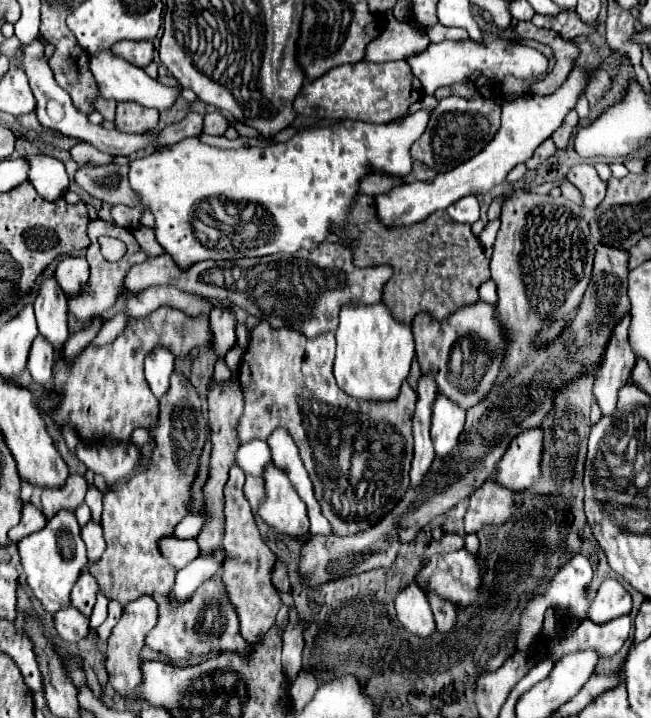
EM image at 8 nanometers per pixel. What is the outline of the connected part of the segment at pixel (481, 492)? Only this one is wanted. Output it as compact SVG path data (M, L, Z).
M494 478L488 480L470 496L468 512L464 516L466 534L478 532L484 524L500 524L510 516L512 504L522 502L516 492L500 486Z

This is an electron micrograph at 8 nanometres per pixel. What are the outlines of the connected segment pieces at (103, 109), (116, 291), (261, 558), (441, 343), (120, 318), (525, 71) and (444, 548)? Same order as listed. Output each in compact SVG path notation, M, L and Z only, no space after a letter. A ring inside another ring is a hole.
M98 96L94 101L94 108L101 113L104 118L115 118L117 103L114 100L106 100Z
M102 218L92 220L92 222L88 224L88 238L90 238L90 242L92 242L92 244L88 246L88 250L86 250L86 260L88 260L88 264L90 264L90 280L88 280L86 288L82 288L82 292L80 292L78 296L68 298L68 310L70 310L70 314L74 314L78 320L86 320L86 318L92 318L92 316L96 316L96 314L104 314L106 310L110 310L110 308L116 304L116 300L122 296L124 276L128 274L128 268L130 268L132 264L138 264L140 260L146 260L146 258L148 258L148 254L140 248L140 244L136 242L136 238L134 238L134 234L132 234L130 228L120 228L118 224L112 224L112 222L108 222L108 220L102 220ZM100 236L120 238L120 240L126 244L126 248L128 248L126 256L124 256L120 262L108 262L108 260L104 260L102 254L100 254L100 248L98 248L98 238L100 238Z
M238 466L230 468L230 478L226 482L226 532L224 532L224 564L222 564L222 584L228 600L236 608L240 618L240 634L246 642L256 644L274 626L276 612L282 608L282 598L272 584L272 572L276 566L276 554L268 548L266 540L260 536L254 514L242 492L244 472Z
M486 302L468 304L444 320L432 320L428 314L414 316L410 324L416 340L416 358L422 372L432 372L438 392L462 408L478 404L500 374L504 358L504 334L494 320L494 306Z
M118 312L114 318L110 318L110 320L104 322L104 326L100 328L100 332L98 332L98 336L94 338L92 346L104 346L104 344L110 344L110 342L126 328L126 324L128 324L128 314Z
M490 30L482 34L482 42L476 42L472 38L468 38L468 40L444 40L444 42L438 42L438 44L432 42L428 46L428 50L416 52L416 56L408 56L406 62L410 64L412 74L416 74L416 78L422 82L422 88L424 88L426 94L434 94L438 88L454 86L456 82L458 84L468 84L468 82L472 82L472 74L476 74L476 72L486 76L492 82L500 82L506 76L514 76L514 78L520 78L520 80L534 80L534 78L542 76L548 70L548 58L540 50L524 46L516 38L500 36L498 32L490 32Z
M448 532L442 540L438 540L438 542L432 542L430 546L428 546L428 550L424 552L424 562L428 562L434 554L440 554L440 552L448 552L448 550L458 550L458 548L462 548L464 546L464 538L462 536L458 536L458 534L452 534L452 532Z

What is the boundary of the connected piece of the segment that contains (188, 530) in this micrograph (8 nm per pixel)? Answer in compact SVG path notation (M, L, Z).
M188 514L188 516L176 526L174 536L176 536L176 538L196 538L202 526L204 526L204 522L202 522L200 516L196 516L196 514Z

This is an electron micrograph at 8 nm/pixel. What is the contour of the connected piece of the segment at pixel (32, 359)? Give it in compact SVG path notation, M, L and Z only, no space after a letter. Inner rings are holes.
M36 336L36 340L32 342L32 348L30 348L30 356L28 356L28 370L36 384L46 386L52 380L54 360L56 360L56 352L54 352L52 344L48 344L48 340L44 340L44 336Z

